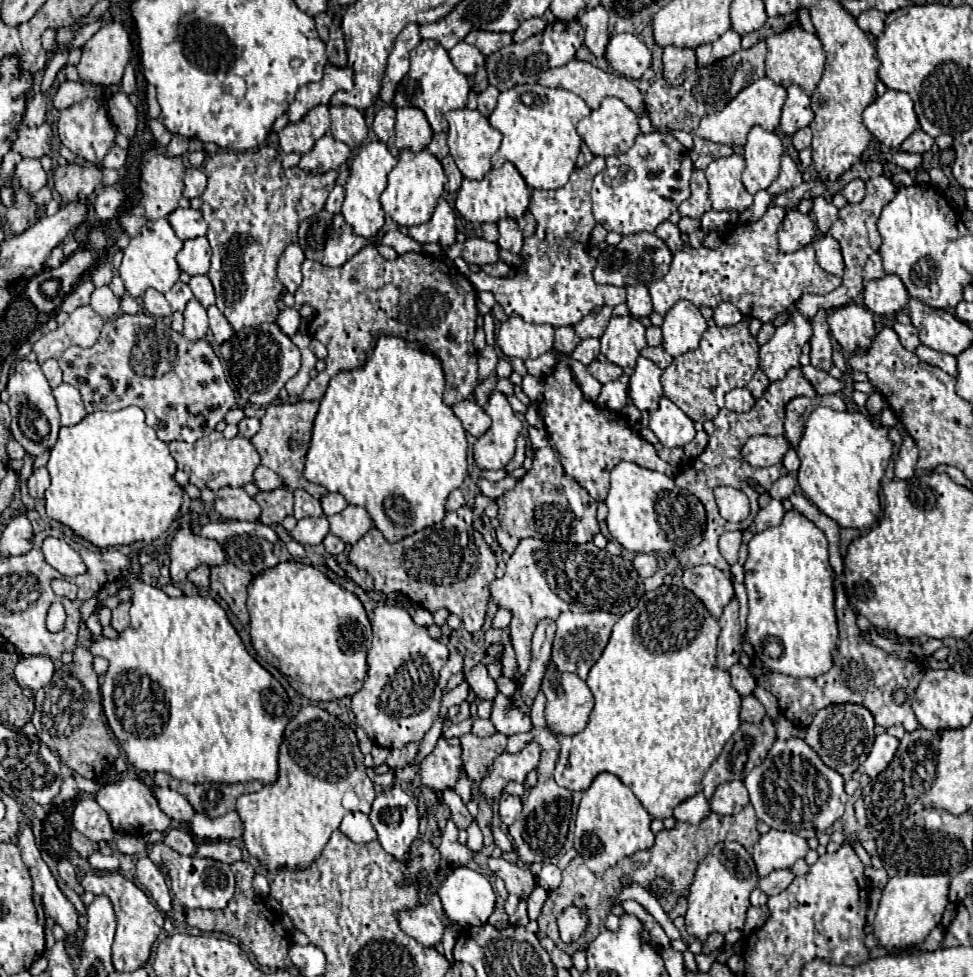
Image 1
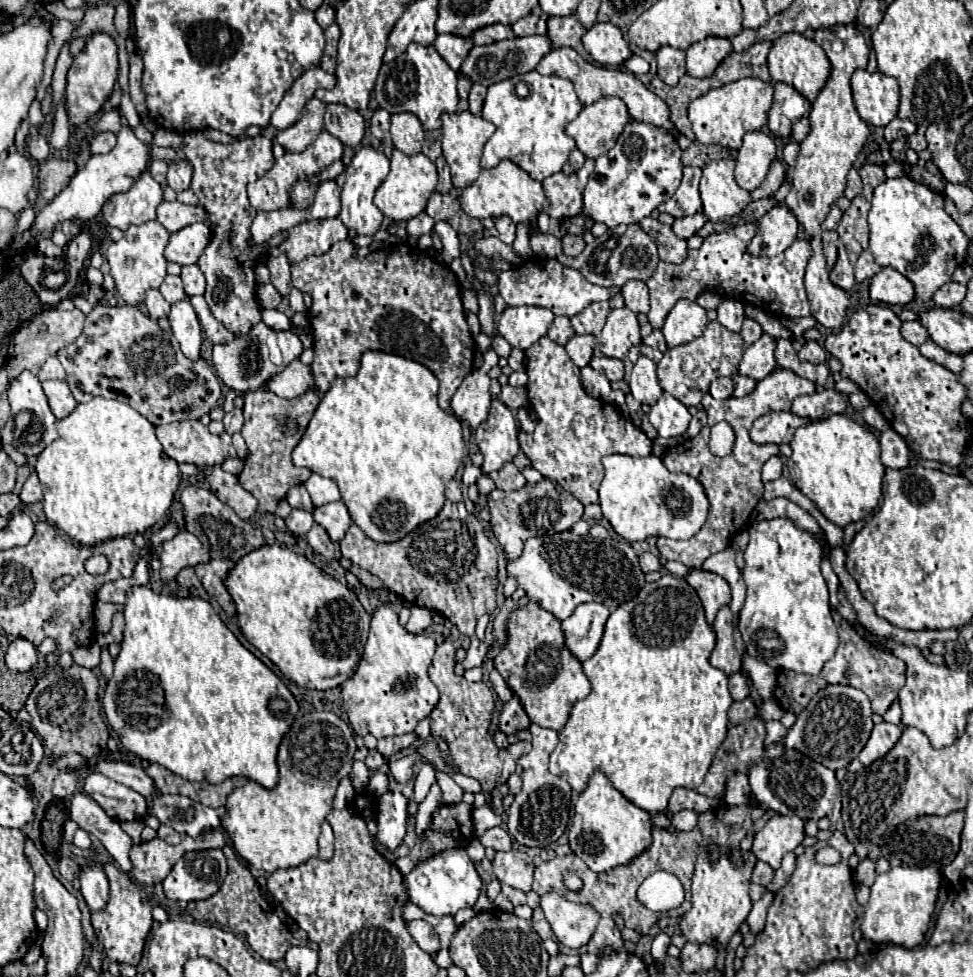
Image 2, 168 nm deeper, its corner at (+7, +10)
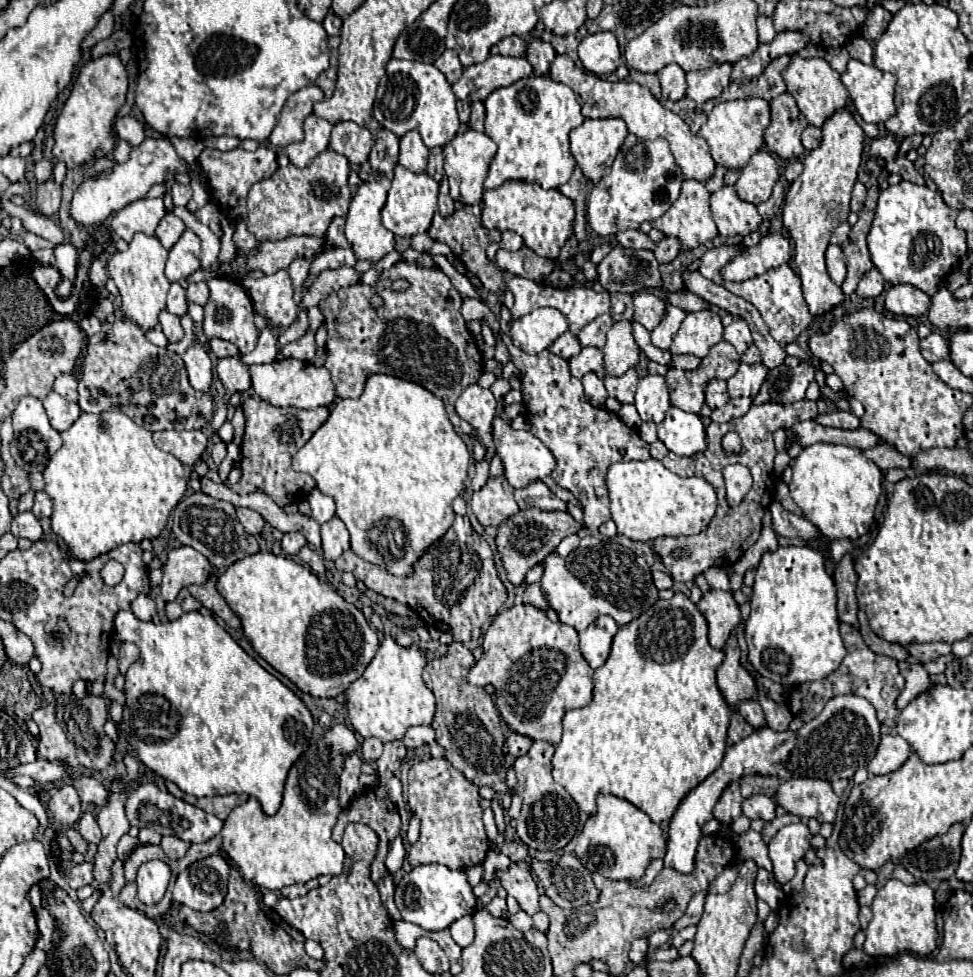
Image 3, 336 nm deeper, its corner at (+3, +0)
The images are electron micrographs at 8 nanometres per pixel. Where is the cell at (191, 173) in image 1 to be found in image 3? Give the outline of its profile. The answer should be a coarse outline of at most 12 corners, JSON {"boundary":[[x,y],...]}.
{"boundary":[[175,182],[171,186],[175,206],[187,206],[191,188]]}

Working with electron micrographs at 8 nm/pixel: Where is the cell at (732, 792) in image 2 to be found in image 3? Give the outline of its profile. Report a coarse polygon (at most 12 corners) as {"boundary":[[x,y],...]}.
{"boundary":[[765,794],[745,798],[743,814],[749,820],[775,818],[775,802]]}

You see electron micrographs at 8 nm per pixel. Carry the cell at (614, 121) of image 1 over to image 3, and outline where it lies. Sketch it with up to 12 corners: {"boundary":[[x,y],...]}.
{"boundary":[[621,118],[585,120],[569,134],[591,182],[611,170],[627,134]]}

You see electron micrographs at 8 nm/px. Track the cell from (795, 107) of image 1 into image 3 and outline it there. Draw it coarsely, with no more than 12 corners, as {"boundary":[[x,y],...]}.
{"boundary":[[785,92],[771,100],[765,144],[783,160],[805,156],[809,122]]}

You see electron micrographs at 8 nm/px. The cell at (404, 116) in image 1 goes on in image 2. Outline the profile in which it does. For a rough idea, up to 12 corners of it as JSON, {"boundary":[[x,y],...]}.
{"boundary":[[409,112],[391,116],[395,148],[421,152],[421,122]]}

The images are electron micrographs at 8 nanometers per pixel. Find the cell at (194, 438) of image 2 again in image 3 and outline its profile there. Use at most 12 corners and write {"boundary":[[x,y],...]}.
{"boundary":[[163,430],[153,440],[185,466],[201,460],[209,442],[201,430]]}

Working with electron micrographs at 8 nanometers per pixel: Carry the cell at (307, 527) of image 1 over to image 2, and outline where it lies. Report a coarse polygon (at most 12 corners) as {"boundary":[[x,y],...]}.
{"boundary":[[291,510],[285,518],[287,530],[303,538],[313,526],[313,514]]}

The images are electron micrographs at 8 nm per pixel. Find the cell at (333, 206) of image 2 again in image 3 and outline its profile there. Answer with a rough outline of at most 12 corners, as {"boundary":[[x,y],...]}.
{"boundary":[[333,218],[327,230],[331,246],[349,246],[345,218]]}

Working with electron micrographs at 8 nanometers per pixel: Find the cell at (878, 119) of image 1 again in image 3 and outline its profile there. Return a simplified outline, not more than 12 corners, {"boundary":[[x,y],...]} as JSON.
{"boundary":[[849,60],[855,110],[883,128],[897,112],[895,76]]}

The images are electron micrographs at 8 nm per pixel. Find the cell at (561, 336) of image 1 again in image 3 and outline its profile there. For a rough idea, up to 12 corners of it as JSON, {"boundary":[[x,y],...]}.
{"boundary":[[567,330],[551,344],[553,354],[569,360],[581,352],[579,340]]}

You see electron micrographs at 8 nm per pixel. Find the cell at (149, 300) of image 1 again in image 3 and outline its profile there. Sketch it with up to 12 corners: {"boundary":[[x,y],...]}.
{"boundary":[[167,310],[159,314],[163,334],[169,342],[183,338],[179,318]]}

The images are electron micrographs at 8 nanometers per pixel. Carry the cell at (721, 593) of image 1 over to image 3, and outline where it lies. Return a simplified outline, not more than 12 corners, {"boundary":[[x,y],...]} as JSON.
{"boundary":[[703,592],[697,608],[709,622],[709,644],[723,648],[739,624],[729,592]]}

